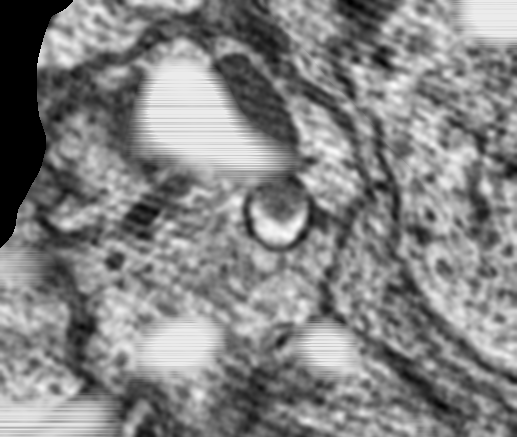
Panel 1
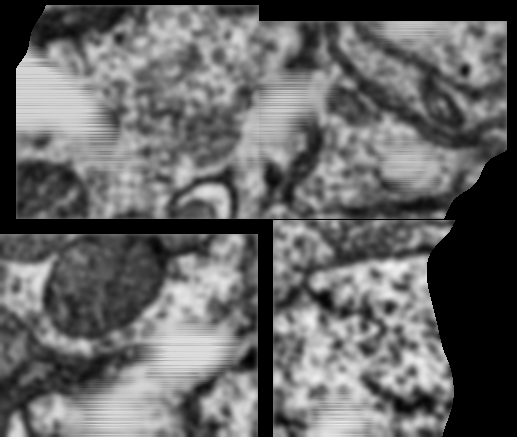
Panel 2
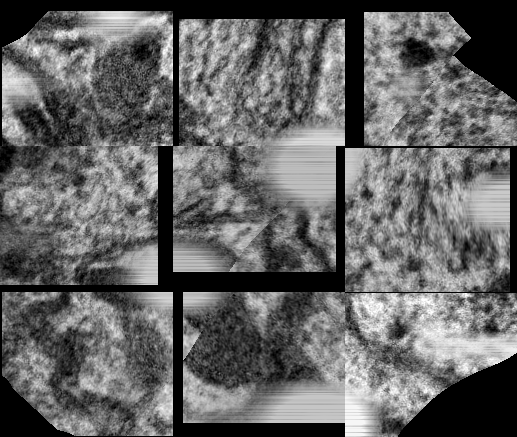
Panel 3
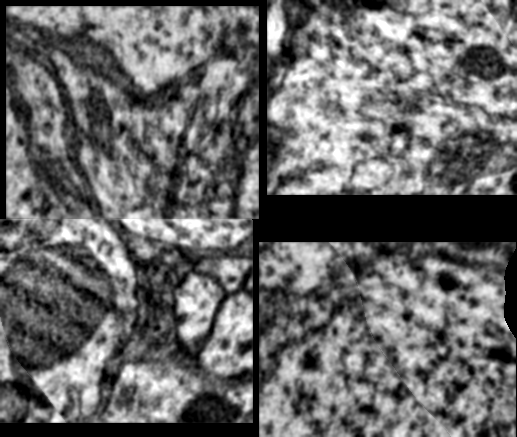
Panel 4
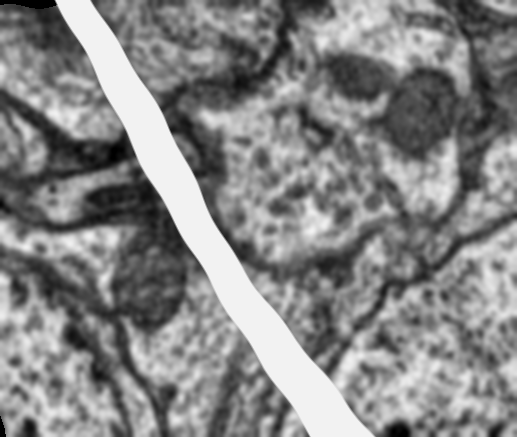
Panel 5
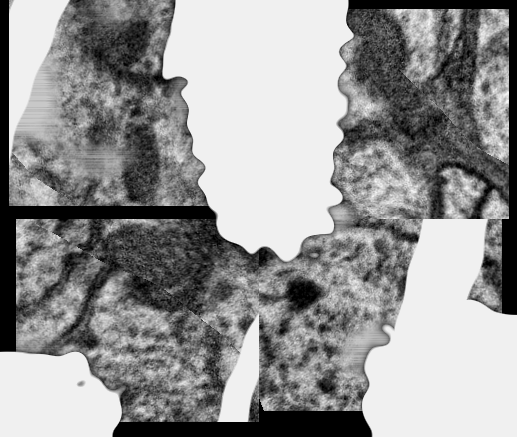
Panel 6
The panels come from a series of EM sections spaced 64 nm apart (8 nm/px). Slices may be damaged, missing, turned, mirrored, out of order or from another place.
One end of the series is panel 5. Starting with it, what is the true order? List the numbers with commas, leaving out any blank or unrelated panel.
5, 6, 3, 1, 2, 4

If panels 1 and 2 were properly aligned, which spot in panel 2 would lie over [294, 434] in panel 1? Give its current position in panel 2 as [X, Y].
[323, 96]

